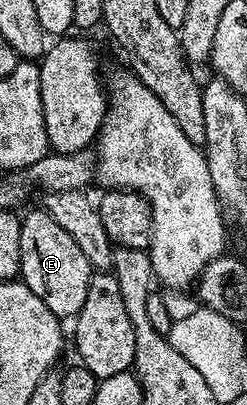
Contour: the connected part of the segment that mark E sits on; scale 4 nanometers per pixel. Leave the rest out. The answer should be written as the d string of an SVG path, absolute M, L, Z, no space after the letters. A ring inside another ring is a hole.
M37 208L21 218L19 248L20 281L31 288L31 292L35 292L57 318L68 320L76 316L83 308L83 300L87 300L87 284L95 273L79 244L71 240L71 235L44 208Z

